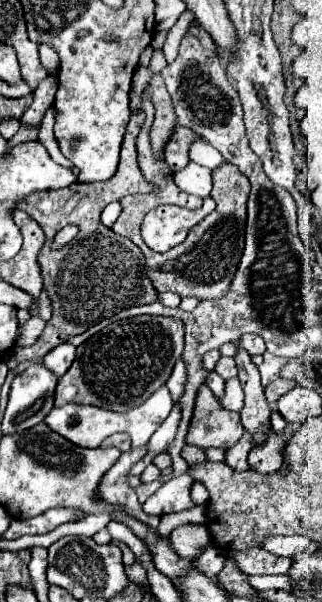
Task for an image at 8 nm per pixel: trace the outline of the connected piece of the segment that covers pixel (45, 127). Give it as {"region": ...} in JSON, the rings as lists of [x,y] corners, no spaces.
{"region":[[[50,106],[42,118],[42,126],[40,126],[40,133],[38,141],[48,150],[51,158],[58,164],[71,169],[73,167],[72,162],[66,159],[66,157],[59,150],[58,144],[54,137],[54,108]]]}

